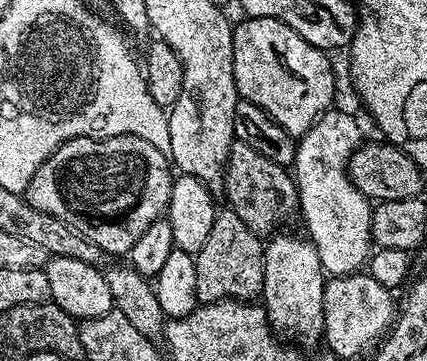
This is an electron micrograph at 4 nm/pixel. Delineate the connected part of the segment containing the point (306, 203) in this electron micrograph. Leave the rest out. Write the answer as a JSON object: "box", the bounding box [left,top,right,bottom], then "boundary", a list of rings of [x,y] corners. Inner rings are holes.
{"box":[293,107,373,277],"boundary":[[[332,107],[315,120],[313,127],[298,138],[295,147],[295,164],[293,176],[296,191],[299,193],[299,208],[303,221],[307,224],[306,236],[315,245],[317,255],[323,264],[324,274],[343,277],[346,273],[360,272],[368,264],[373,252],[371,239],[372,202],[351,182],[347,175],[347,164],[353,151],[361,144],[359,121],[351,113]]]}

